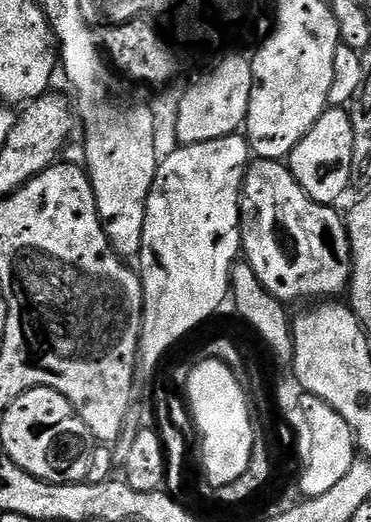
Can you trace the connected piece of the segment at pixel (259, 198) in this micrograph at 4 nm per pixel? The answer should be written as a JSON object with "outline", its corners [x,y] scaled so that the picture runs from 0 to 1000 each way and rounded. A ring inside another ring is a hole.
{"outline":[[[682,303],[668,316],[668,330],[658,341],[658,360],[647,372],[647,469],[652,475],[655,494],[685,515],[685,523],[695,531],[695,538],[706,538],[706,546],[722,556],[725,565],[752,573],[768,584],[798,580],[806,573],[841,573],[830,577],[884,577],[898,569],[916,569],[916,563],[941,556],[949,540],[949,466],[938,460],[938,431],[925,410],[906,406],[903,395],[881,389],[860,389],[836,377],[836,370],[825,370],[825,362],[814,362],[814,354],[803,354],[803,347],[787,335],[784,324],[776,322],[774,310],[752,305],[695,305]]]}

